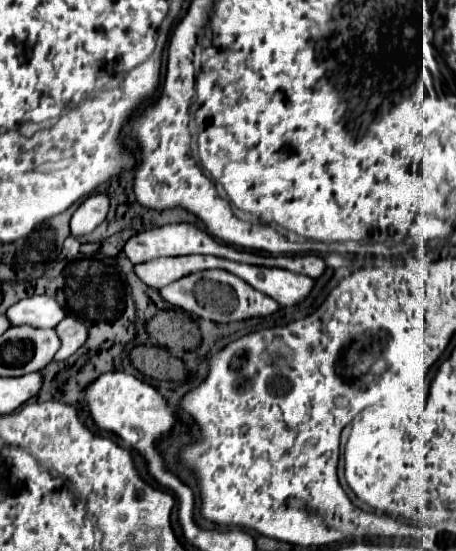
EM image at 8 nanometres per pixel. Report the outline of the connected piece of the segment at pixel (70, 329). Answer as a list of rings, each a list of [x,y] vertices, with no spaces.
[[[65,317],[57,327],[57,337],[61,341],[59,351],[55,353],[55,361],[65,361],[69,355],[73,355],[87,339],[87,327],[75,319],[75,317]]]

